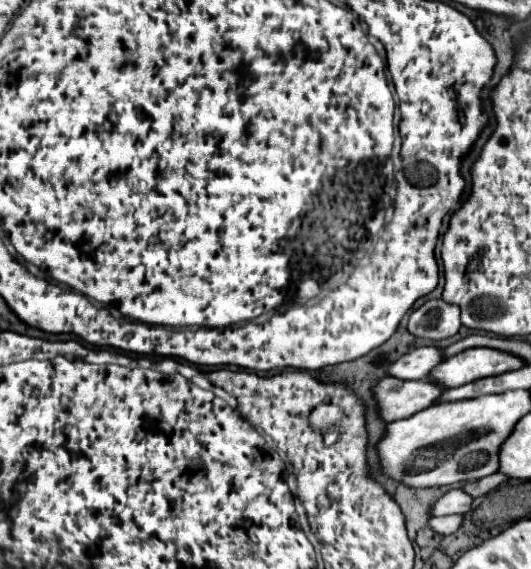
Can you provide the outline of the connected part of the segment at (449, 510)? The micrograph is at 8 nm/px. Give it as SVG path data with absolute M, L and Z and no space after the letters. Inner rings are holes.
M449 490L437 504L433 504L433 516L447 516L447 514L465 514L473 504L473 496L465 490Z

